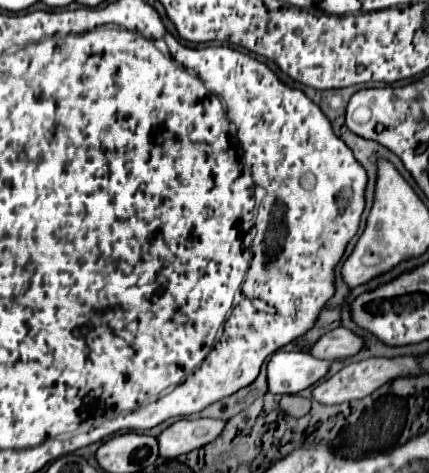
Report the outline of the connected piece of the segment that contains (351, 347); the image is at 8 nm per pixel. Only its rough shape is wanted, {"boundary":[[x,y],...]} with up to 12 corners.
{"boundary":[[346,328],[320,336],[308,354],[332,362],[354,356],[362,338]]}

